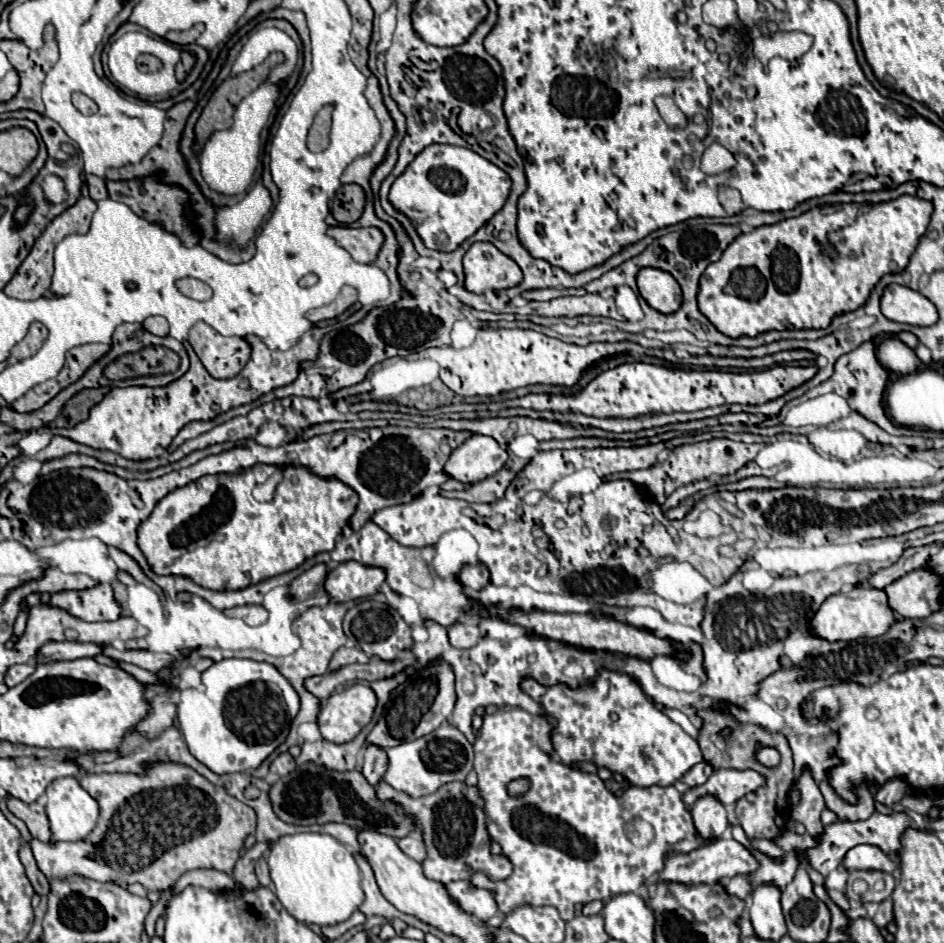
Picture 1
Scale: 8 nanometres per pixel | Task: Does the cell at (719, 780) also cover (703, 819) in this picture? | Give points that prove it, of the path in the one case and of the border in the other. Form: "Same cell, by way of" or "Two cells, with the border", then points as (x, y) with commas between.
Two cells, with the border (691, 806), (694, 806), (698, 799), (711, 795), (716, 797), (729, 810)

